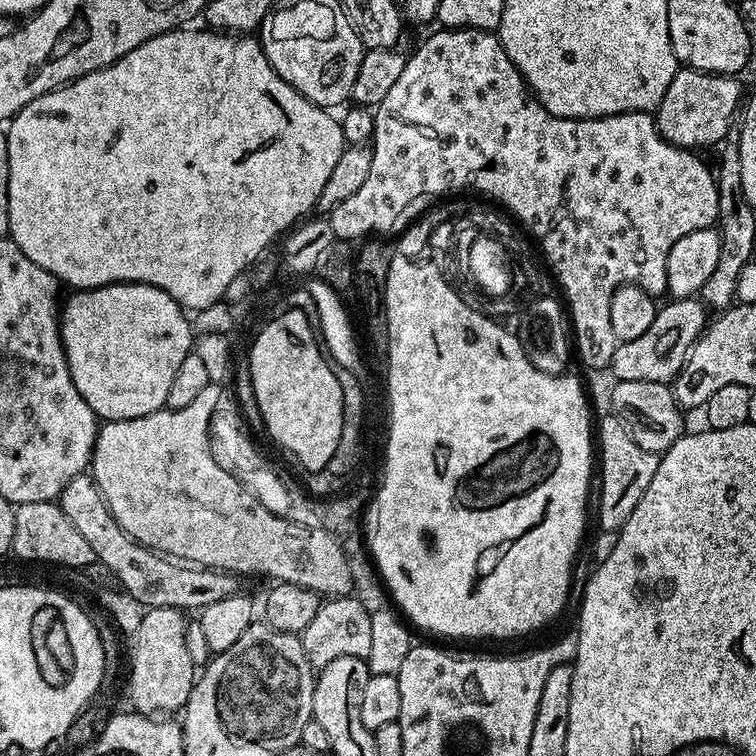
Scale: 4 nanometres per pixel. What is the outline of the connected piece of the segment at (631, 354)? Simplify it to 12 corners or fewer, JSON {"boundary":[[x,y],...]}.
{"boundary":[[699,299],[667,301],[646,334],[617,344],[610,372],[671,385],[705,332]]}

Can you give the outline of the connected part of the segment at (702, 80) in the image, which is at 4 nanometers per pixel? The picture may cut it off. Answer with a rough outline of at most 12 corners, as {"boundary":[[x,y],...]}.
{"boundary":[[681,67],[655,110],[662,139],[719,145],[741,107],[736,76]]}

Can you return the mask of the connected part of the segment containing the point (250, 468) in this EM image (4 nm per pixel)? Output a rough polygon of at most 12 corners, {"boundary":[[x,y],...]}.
{"boundary":[[221,406],[210,418],[214,458],[270,514],[287,517],[283,478]]}

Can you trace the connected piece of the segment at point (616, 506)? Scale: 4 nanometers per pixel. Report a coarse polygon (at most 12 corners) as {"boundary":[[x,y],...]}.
{"boundary":[[598,420],[600,525],[619,532],[660,456]]}

